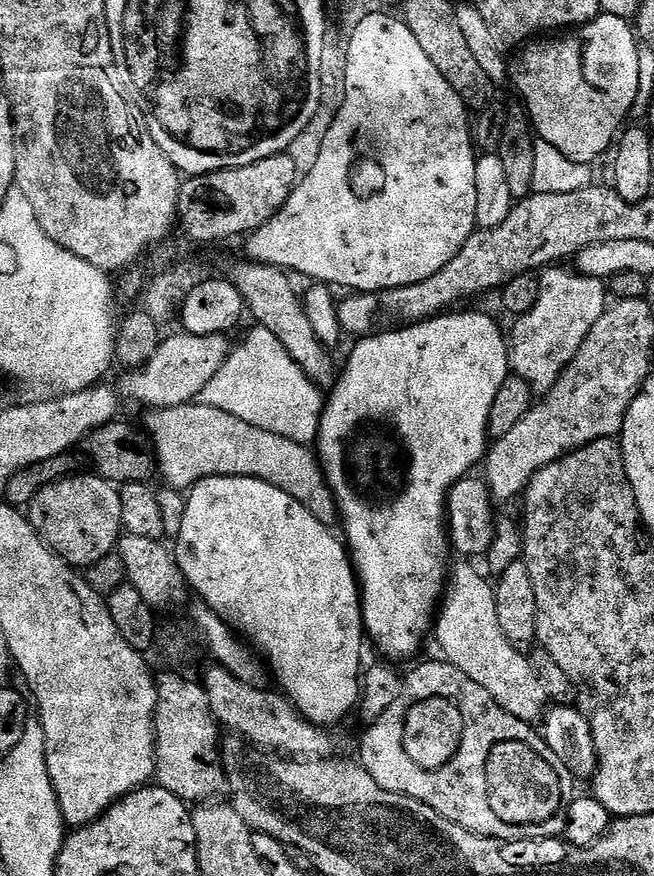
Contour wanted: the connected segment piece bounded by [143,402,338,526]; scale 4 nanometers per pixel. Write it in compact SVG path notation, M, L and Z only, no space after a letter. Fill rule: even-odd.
M199 402L183 404L177 408L162 408L147 413L143 427L146 429L153 448L156 449L158 472L165 476L171 487L179 490L191 489L199 480L211 476L245 476L266 482L270 486L278 486L278 490L286 490L290 498L302 502L318 522L332 526L338 520L338 507L333 488L325 476L320 457L307 444L290 442L290 438L282 438L282 434L270 434L266 430L258 430L258 426L250 426L250 422L242 422L242 418L234 418L234 414L226 414L226 410L218 410L214 406L206 406Z

